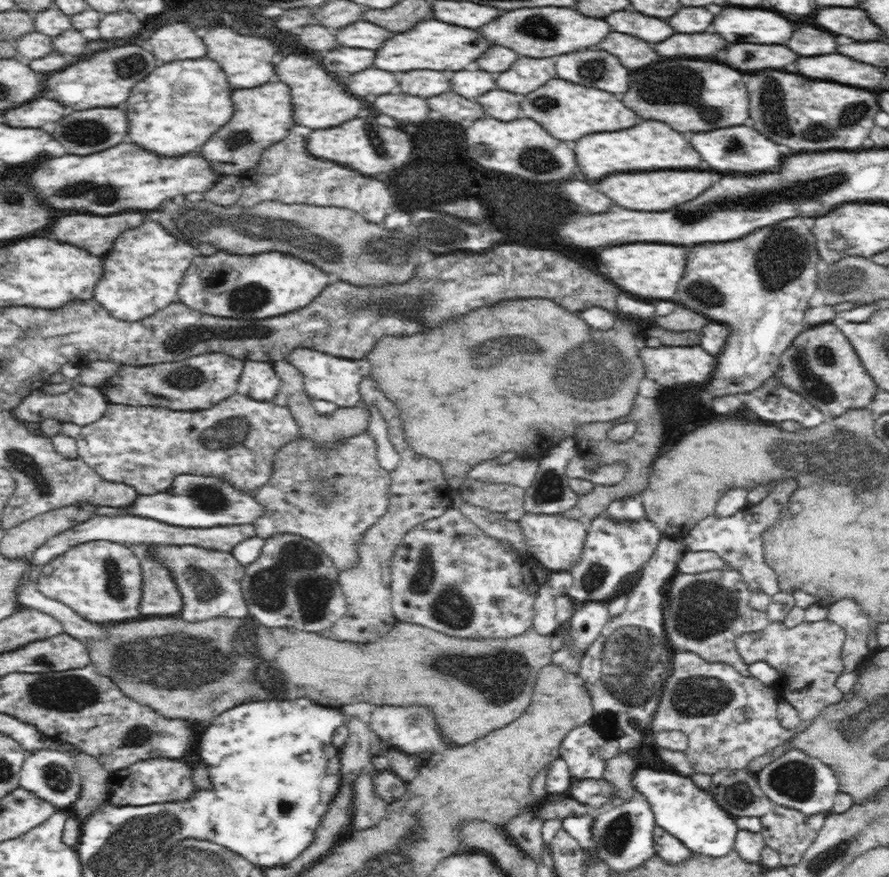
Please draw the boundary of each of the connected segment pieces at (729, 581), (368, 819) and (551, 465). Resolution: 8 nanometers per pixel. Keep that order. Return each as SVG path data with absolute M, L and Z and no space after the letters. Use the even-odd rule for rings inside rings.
M734 569L709 570L700 574L677 572L676 578L669 582L664 626L672 646L695 653L708 663L728 664L740 674L750 676L749 665L740 657L735 640L740 635L767 628L770 620L767 611L762 612L750 606L751 588L742 574Z
M366 769L355 780L353 785L355 796L352 800L352 822L349 831L359 831L372 828L383 818L388 804L378 798L374 783Z
M576 437L564 439L561 443L550 448L546 456L539 460L539 469L535 476L536 482L524 489L524 512L562 515L575 506L579 496L570 488L571 478L566 475L566 465L574 456L578 456L577 443Z

